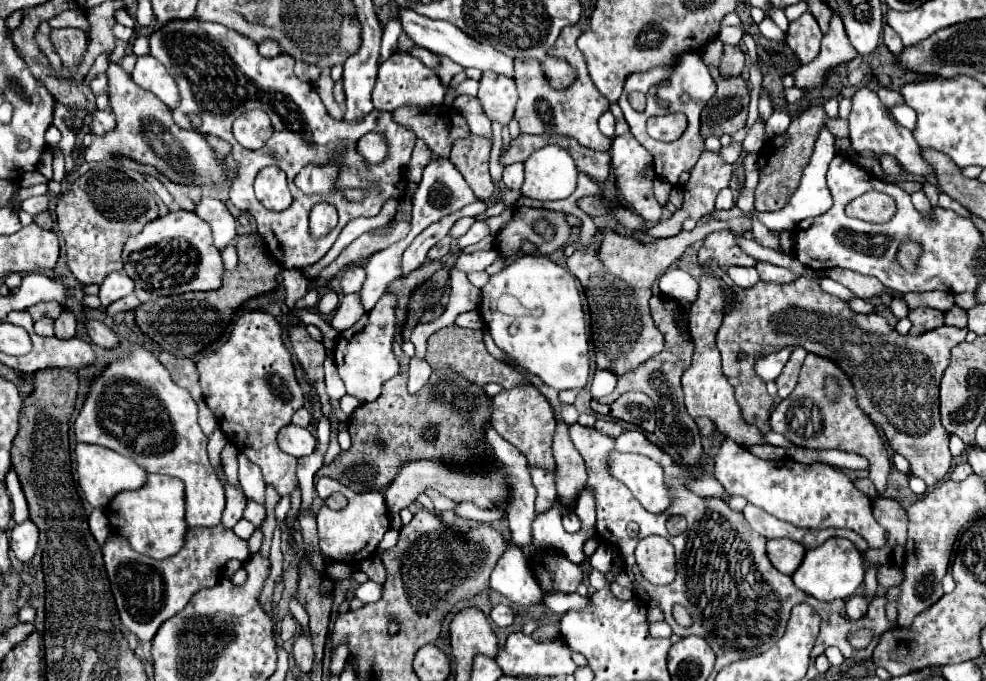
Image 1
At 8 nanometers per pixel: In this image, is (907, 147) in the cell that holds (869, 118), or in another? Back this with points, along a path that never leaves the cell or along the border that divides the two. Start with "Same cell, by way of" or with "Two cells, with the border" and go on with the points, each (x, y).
Same cell, by way of (884, 126)

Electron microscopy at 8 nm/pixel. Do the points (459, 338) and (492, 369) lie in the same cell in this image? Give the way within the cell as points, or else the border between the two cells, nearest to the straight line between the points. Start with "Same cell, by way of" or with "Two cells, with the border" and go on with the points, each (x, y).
Same cell, by way of (481, 349)

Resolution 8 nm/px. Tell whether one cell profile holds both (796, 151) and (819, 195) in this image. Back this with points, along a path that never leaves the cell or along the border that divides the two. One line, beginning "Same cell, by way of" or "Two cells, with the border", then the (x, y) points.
Two cells, with the border (782, 209), (800, 184), (802, 171), (808, 164), (808, 161), (810, 161), (820, 131), (827, 129), (834, 138)

